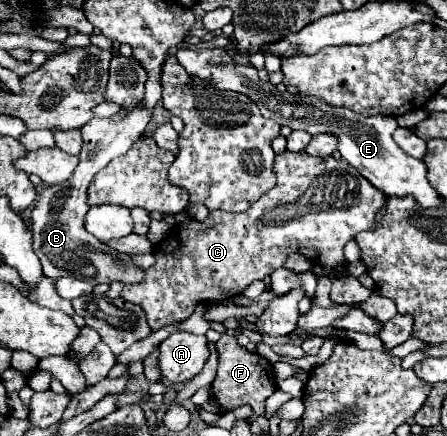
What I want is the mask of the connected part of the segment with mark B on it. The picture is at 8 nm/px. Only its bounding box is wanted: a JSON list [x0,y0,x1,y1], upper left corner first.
[32,102,150,286]

